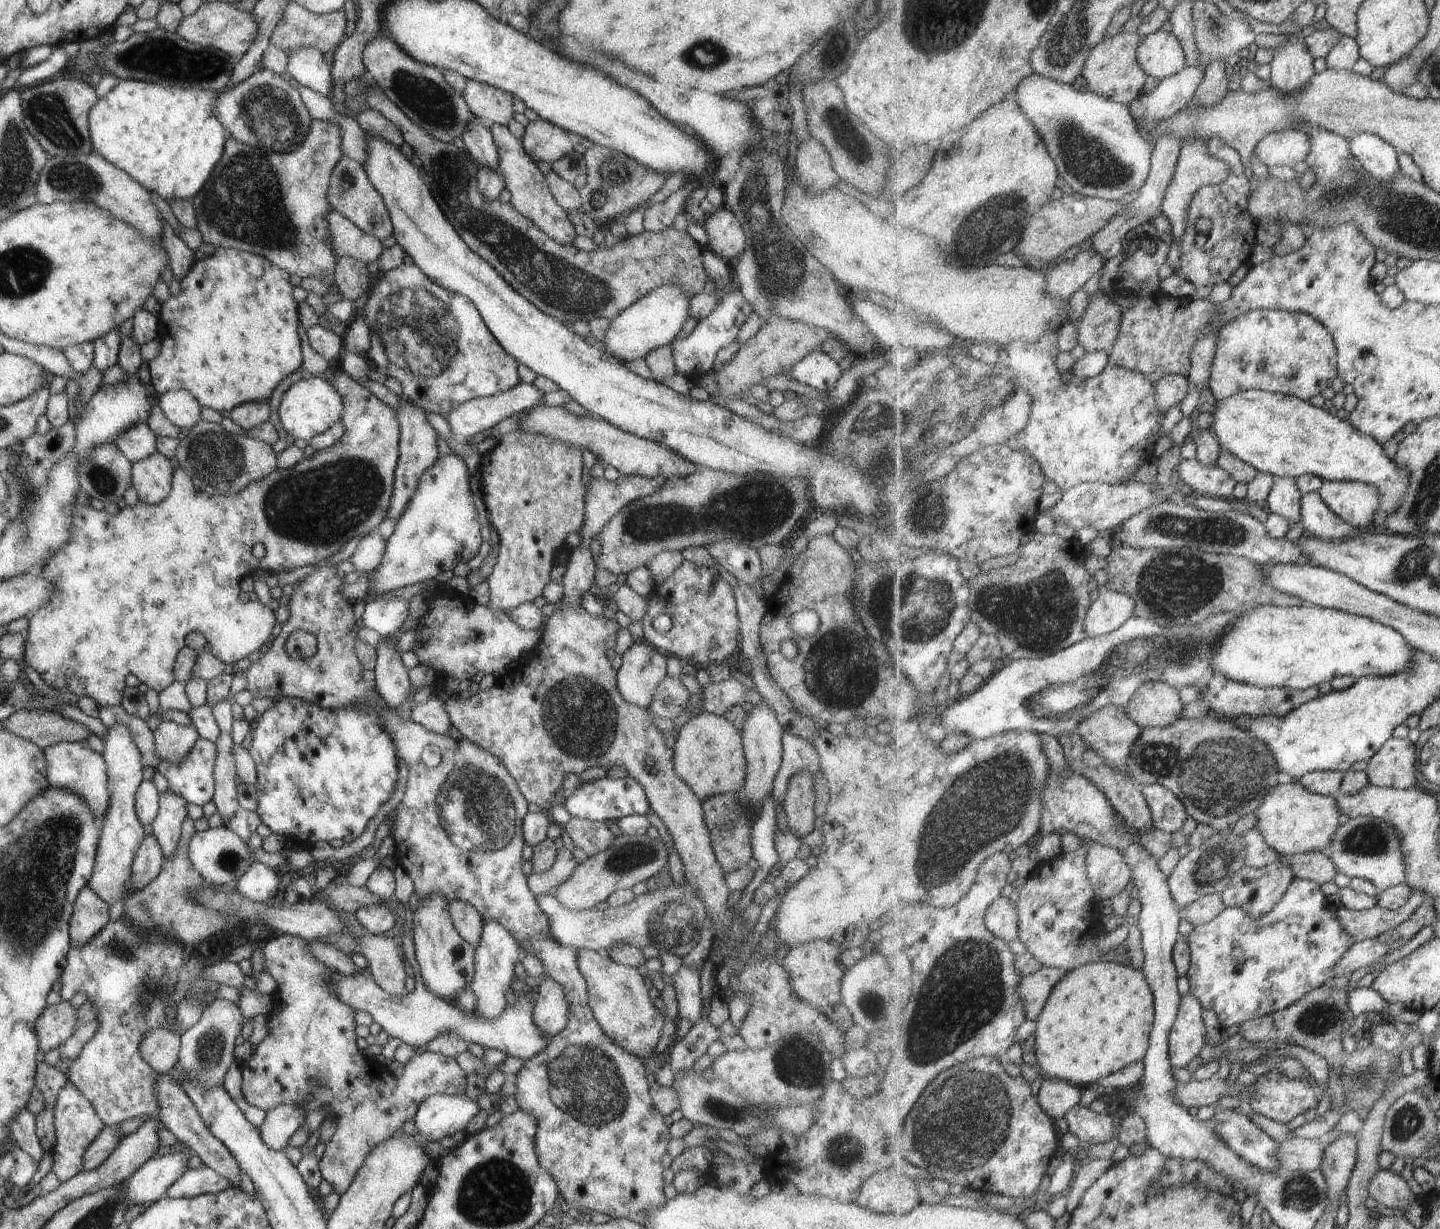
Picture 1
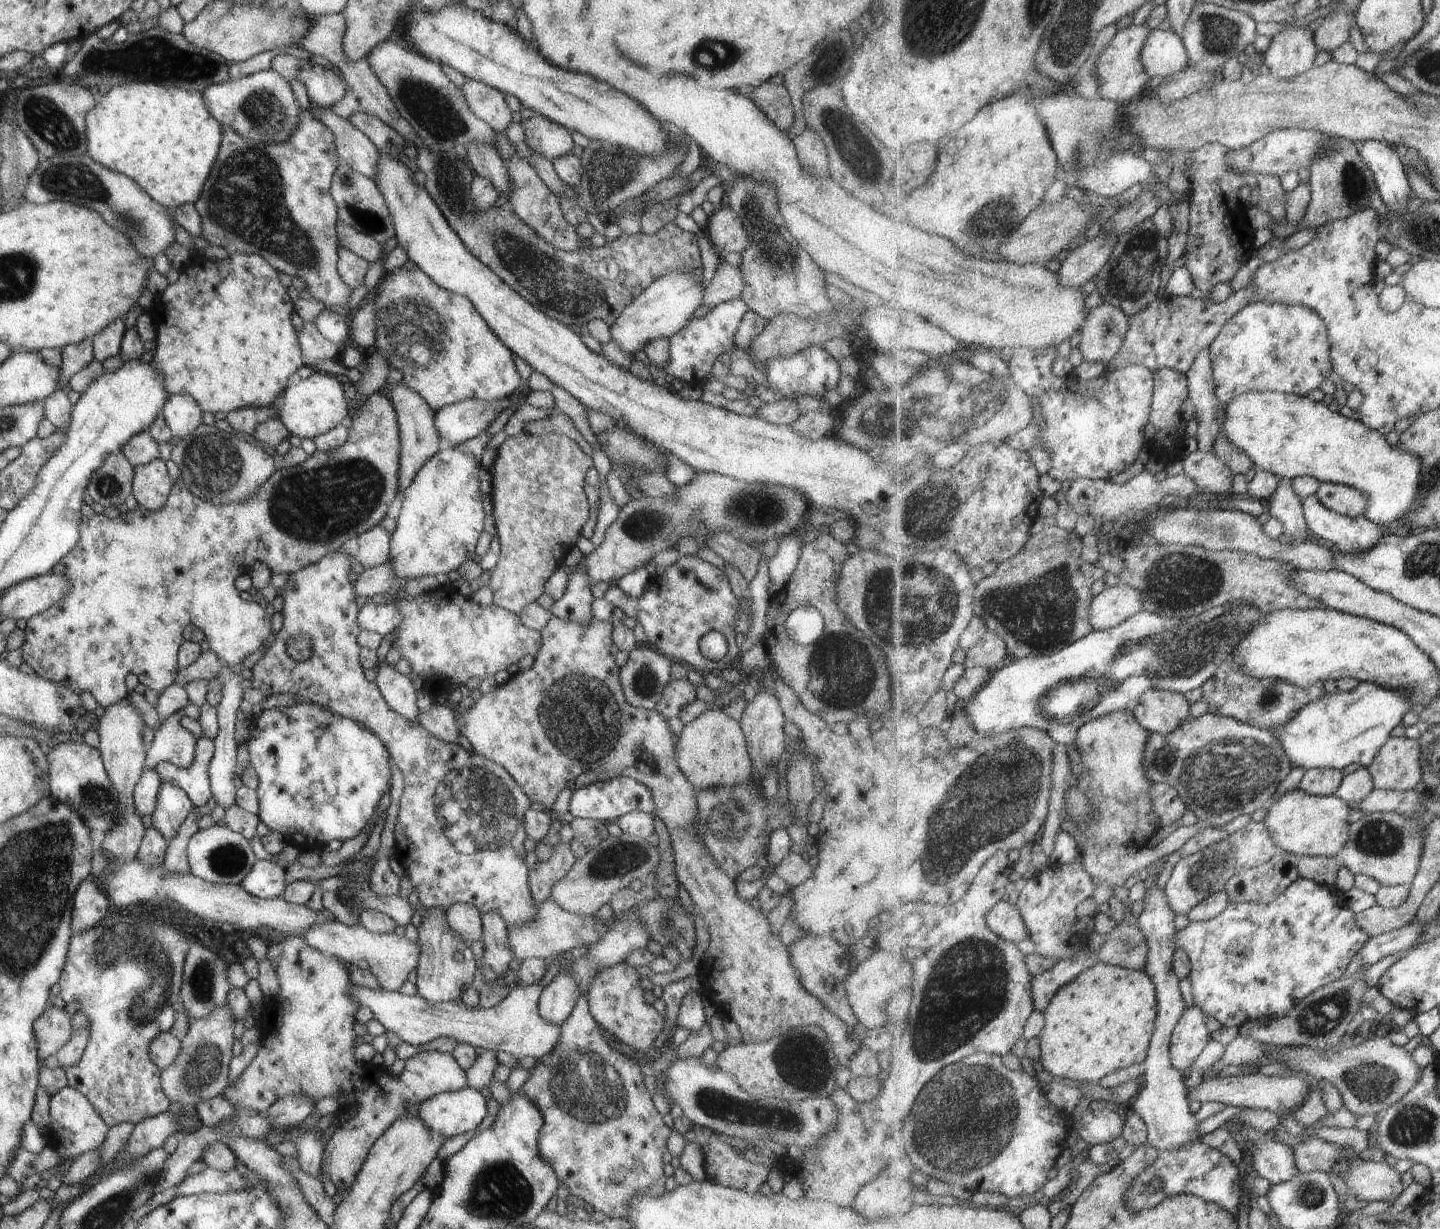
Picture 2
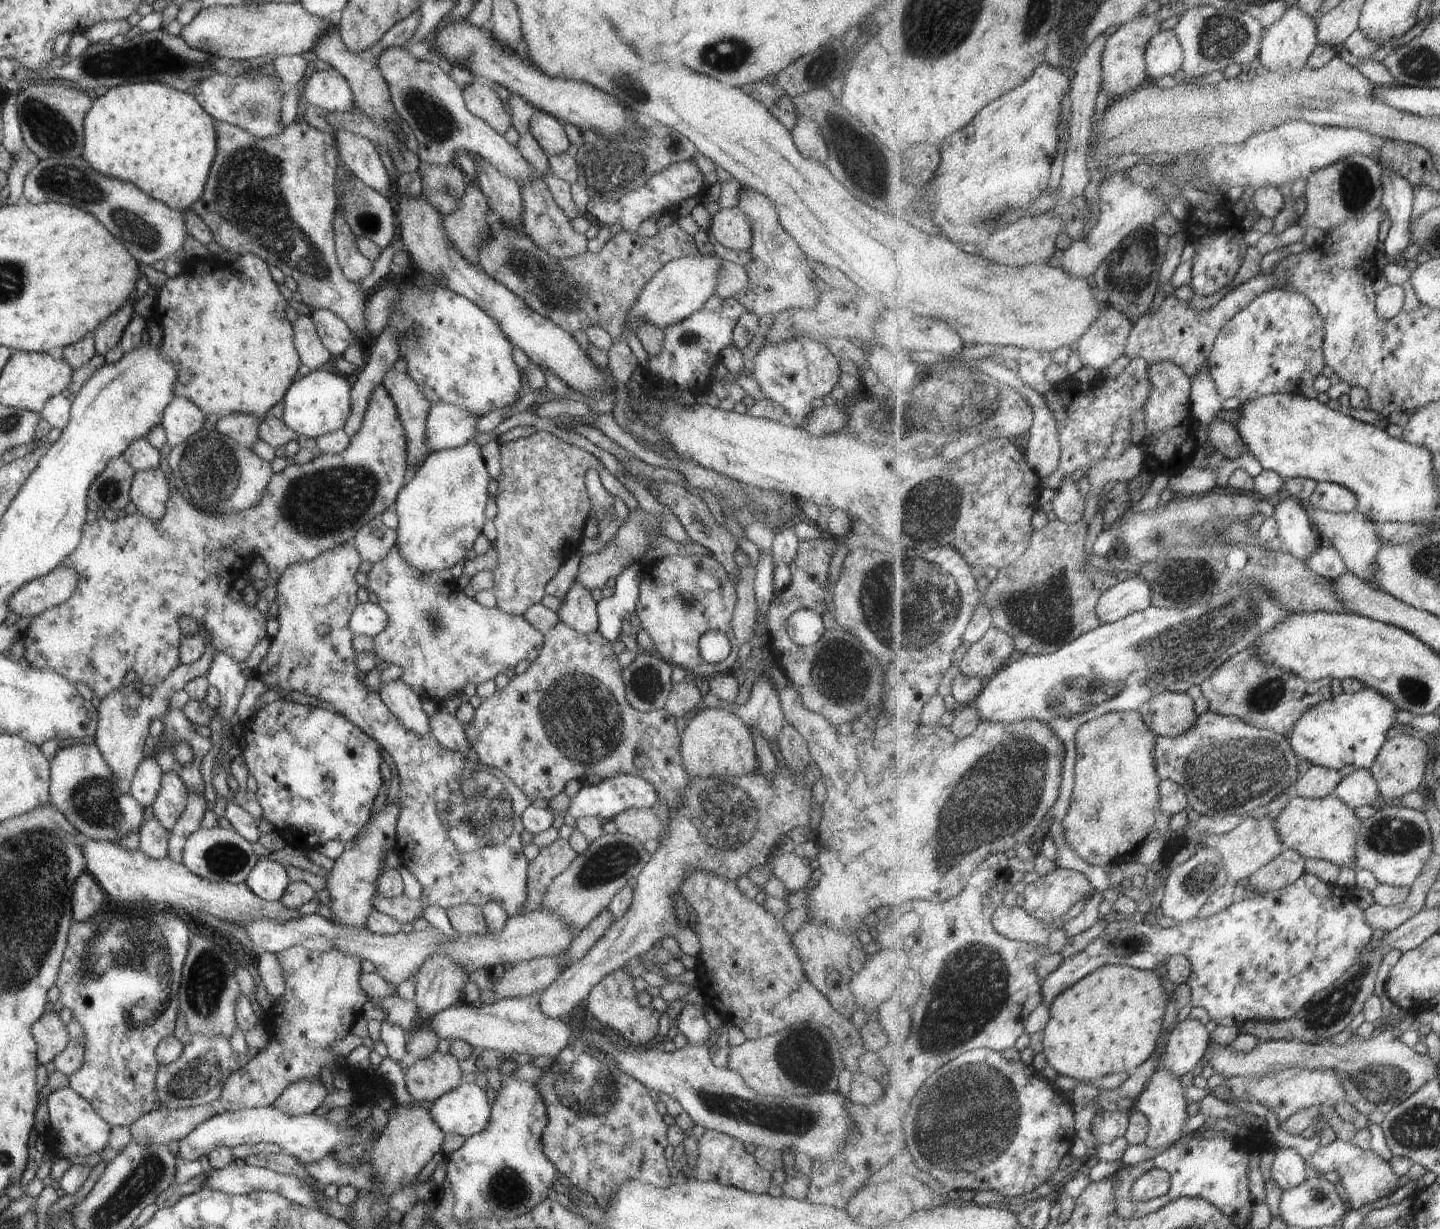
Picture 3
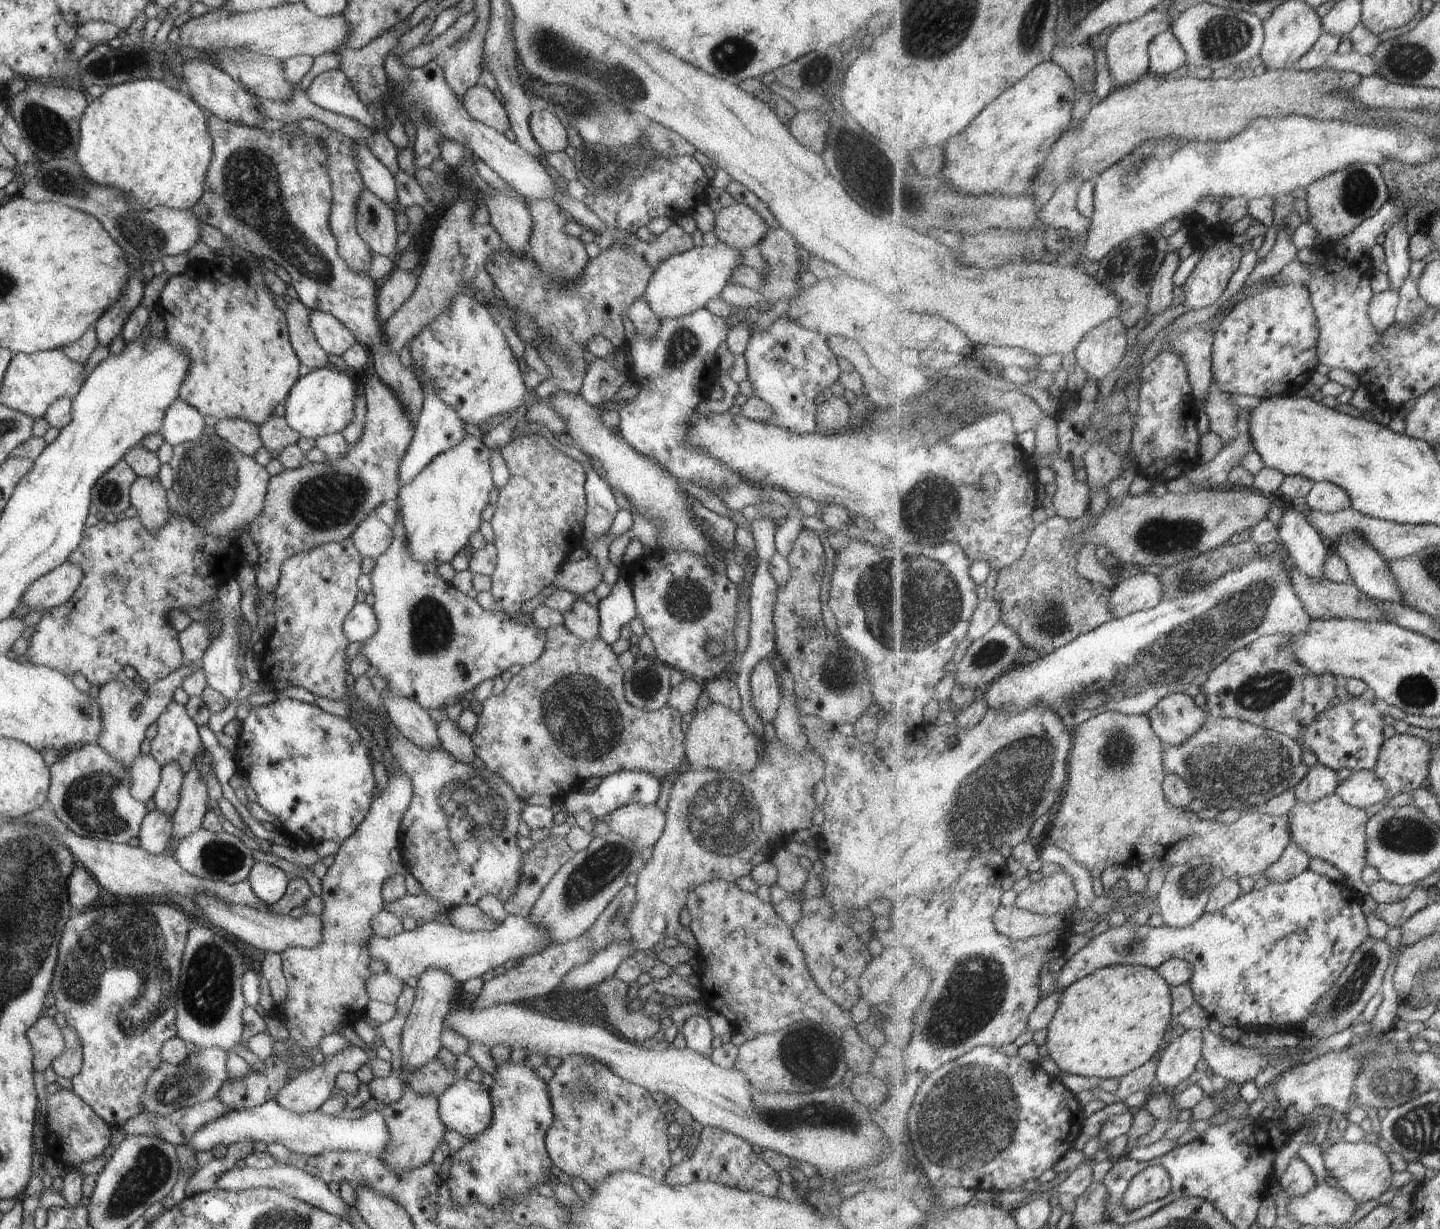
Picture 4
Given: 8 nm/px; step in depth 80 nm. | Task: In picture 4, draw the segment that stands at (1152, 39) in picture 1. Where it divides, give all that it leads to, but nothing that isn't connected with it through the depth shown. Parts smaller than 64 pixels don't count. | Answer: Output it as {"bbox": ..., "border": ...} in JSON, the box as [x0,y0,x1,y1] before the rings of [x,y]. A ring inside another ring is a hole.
{"bbox":[1149,29,1187,75],"border":[[[1169,29],[1156,36],[1149,47],[1150,71],[1156,75],[1173,74],[1186,64],[1187,53],[1175,33]]]}

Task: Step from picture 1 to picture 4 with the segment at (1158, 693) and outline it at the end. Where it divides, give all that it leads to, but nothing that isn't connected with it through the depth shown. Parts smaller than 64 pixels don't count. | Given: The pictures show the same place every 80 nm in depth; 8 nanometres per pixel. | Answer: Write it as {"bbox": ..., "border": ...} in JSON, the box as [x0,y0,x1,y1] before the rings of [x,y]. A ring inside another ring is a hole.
{"bbox":[1147,693,1209,745],"border":[[[1173,693],[1164,696],[1147,716],[1163,743],[1180,745],[1204,728],[1209,711],[1197,708],[1189,694]]]}

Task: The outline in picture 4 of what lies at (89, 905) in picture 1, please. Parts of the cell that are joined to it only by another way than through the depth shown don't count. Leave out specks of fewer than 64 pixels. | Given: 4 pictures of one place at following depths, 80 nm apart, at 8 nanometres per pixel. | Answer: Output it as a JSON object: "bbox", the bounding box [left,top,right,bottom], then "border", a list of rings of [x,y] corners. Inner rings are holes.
{"bbox":[66,864,99,912],"border":[[[77,864],[66,880],[68,901],[73,906],[73,912],[83,912],[99,894],[96,880],[81,866]]]}

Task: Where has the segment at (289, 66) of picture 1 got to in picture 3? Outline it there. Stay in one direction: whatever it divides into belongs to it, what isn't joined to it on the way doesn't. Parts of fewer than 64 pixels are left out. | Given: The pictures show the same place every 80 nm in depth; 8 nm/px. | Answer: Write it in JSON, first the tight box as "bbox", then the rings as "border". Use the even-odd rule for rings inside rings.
{"bbox":[302,66,356,112],"border":[[[326,66],[312,72],[304,82],[302,94],[308,105],[319,106],[326,112],[351,112],[356,109],[348,82],[335,69]]]}

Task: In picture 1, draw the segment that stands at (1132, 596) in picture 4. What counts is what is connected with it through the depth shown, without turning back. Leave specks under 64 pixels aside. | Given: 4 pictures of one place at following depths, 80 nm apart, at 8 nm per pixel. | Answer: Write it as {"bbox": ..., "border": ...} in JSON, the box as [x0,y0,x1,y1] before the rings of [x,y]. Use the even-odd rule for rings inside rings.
{"bbox":[1086,585,1135,638],"border":[[[1106,585],[1099,587],[1099,596],[1086,616],[1086,638],[1108,635],[1121,628],[1134,616],[1135,607],[1131,595],[1112,591]]]}

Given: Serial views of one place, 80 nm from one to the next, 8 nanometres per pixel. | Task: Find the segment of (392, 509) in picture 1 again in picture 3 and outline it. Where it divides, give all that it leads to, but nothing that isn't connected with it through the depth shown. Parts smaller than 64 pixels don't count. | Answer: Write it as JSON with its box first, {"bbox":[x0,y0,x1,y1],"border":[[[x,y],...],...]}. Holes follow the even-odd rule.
{"bbox":[381,369,428,477],"border":[[[387,369],[381,384],[389,393],[392,404],[395,405],[400,423],[406,438],[406,472],[409,477],[415,472],[414,467],[419,466],[426,453],[426,440],[424,435],[424,420],[427,416],[428,400],[421,394],[415,381],[411,381],[405,373],[397,373]]]}

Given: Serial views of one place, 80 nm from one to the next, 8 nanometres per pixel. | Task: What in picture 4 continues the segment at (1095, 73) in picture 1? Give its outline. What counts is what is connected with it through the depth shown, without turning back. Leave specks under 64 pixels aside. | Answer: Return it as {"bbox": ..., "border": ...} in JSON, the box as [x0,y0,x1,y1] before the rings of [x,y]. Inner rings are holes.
{"bbox":[1106,11,1172,88],"border":[[[1149,11],[1137,20],[1119,25],[1106,40],[1106,62],[1115,88],[1131,86],[1150,71],[1149,47],[1151,41],[1162,32],[1172,28],[1169,12]]]}

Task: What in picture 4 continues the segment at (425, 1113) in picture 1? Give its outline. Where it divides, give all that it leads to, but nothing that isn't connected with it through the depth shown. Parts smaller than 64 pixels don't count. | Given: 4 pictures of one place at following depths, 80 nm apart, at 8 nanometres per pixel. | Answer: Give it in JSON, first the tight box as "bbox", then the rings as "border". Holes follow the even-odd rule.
{"bbox":[437,1079,492,1138],"border":[[[457,1079],[437,1097],[439,1120],[446,1130],[455,1130],[465,1138],[483,1132],[492,1117],[488,1091],[469,1079]]]}

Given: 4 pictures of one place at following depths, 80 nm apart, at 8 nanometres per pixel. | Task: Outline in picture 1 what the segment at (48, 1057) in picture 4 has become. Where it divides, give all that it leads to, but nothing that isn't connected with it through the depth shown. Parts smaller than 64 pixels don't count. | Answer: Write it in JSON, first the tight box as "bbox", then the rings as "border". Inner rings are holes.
{"bbox":[34,1001,76,1053],"border":[[[69,1001],[47,1005],[35,1019],[34,1031],[38,1036],[38,1050],[45,1053],[50,1048],[65,1042],[76,1023],[76,1010]]]}

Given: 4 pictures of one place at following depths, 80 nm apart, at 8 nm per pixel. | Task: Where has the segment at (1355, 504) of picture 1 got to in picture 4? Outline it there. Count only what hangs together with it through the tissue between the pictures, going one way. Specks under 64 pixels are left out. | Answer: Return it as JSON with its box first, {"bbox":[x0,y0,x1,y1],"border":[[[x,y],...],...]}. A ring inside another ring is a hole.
{"bbox":[1303,481,1352,513],"border":[[[1321,481],[1314,482],[1309,496],[1303,501],[1303,506],[1313,511],[1338,513],[1352,507],[1348,492],[1338,484]]]}

